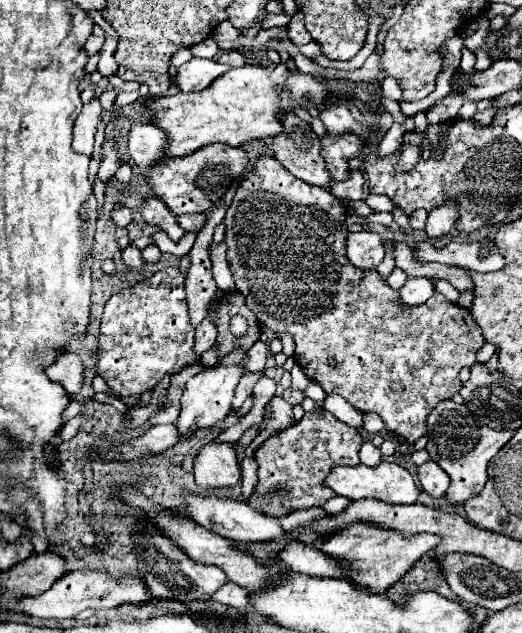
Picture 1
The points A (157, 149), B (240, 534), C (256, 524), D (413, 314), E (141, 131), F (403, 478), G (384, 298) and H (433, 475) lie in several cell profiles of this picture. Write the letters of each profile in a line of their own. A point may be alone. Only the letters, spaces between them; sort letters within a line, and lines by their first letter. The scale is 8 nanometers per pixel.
A E
B C
D G
F
H

